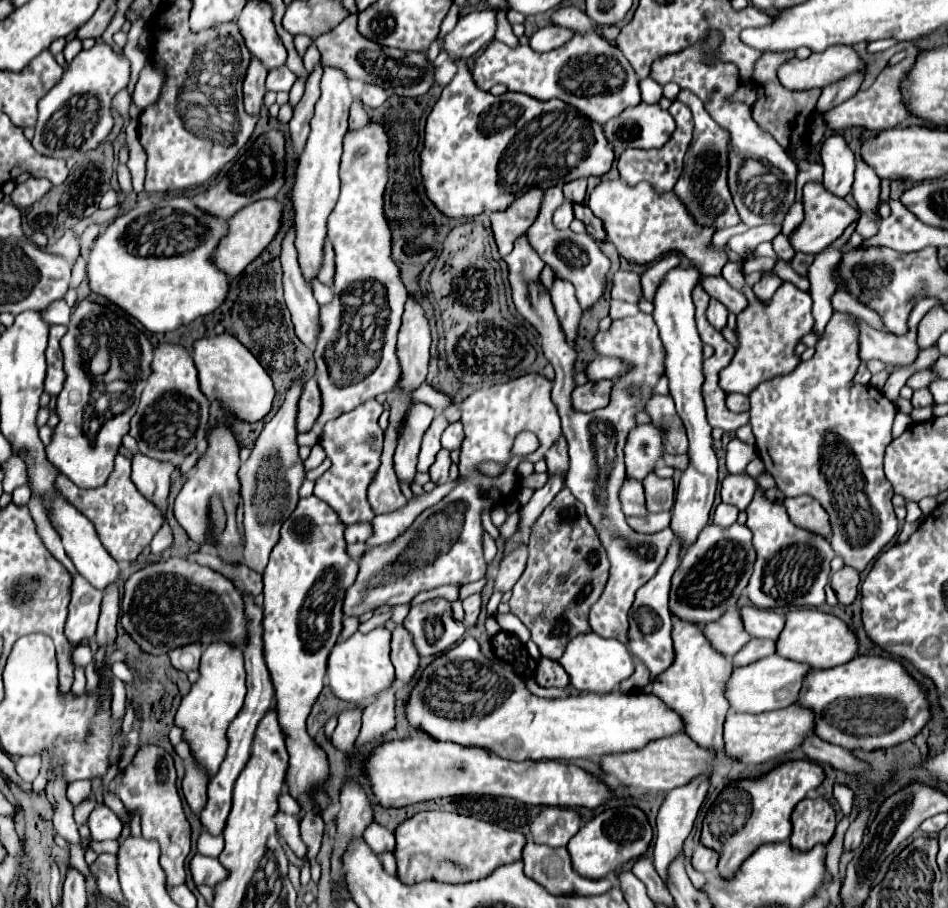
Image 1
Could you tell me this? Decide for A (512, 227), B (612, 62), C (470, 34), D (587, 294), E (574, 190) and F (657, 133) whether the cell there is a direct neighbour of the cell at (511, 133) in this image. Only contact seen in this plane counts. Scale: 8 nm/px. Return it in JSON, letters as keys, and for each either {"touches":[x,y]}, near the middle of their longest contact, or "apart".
{"A":{"touches":[516,199]},"B":{"touches":[558,99]},"C":{"touches":[459,57]},"D":{"touches":[552,185]},"E":{"touches":[575,179]},"F":{"touches":[607,140]}}

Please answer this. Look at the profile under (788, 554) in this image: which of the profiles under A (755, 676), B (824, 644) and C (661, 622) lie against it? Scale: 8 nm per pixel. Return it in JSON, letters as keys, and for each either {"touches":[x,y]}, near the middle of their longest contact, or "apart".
{"A":"apart","B":{"touches":[803,607]},"C":"apart"}

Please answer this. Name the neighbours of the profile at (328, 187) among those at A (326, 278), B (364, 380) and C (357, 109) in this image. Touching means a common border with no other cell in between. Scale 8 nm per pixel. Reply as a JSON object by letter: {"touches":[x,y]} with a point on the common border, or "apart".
{"A":{"touches":[322,257]},"B":{"touches":[339,185]},"C":{"touches":[349,113]}}

